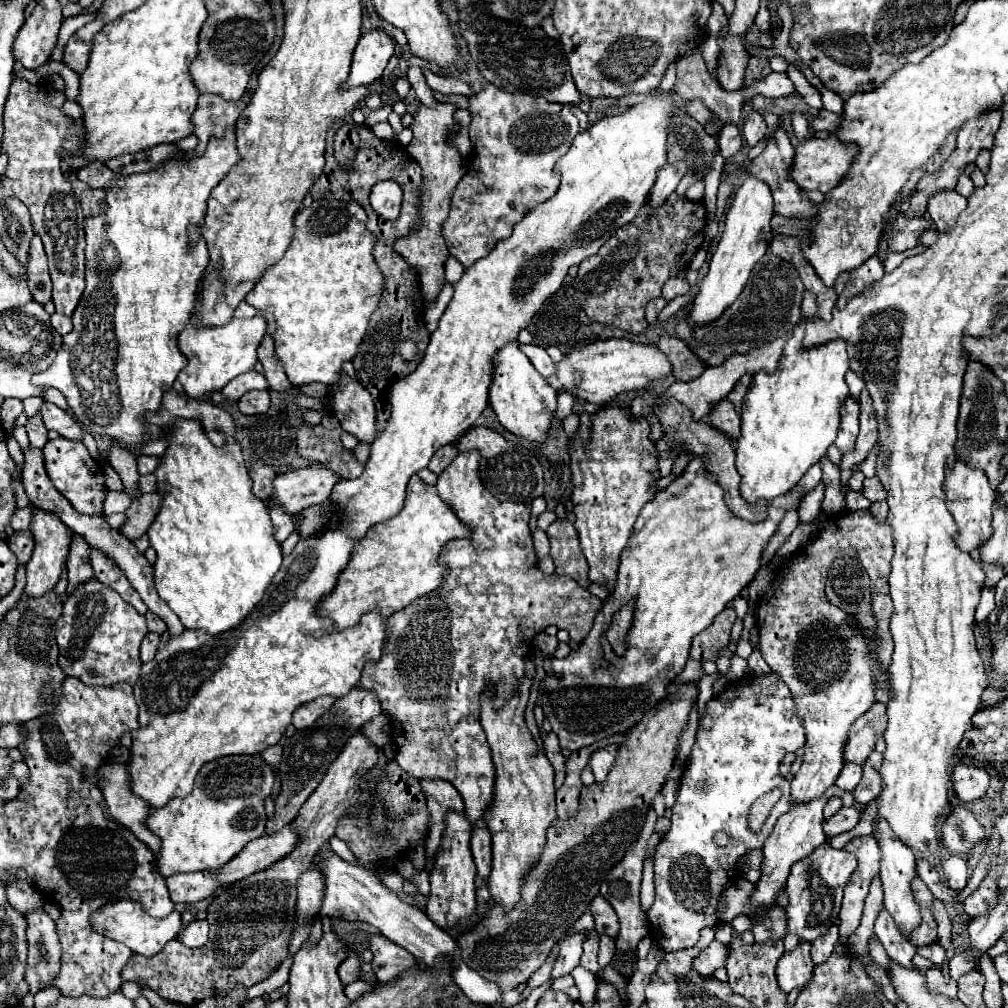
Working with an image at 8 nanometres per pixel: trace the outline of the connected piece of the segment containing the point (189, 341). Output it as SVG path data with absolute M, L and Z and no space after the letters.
M261 316L253 318L233 318L227 326L221 328L197 328L189 322L179 334L177 343L181 352L187 356L187 366L179 372L179 382L183 384L189 398L207 400L211 392L219 392L225 388L229 380L235 376L253 370L257 362L257 346L263 340L267 324Z

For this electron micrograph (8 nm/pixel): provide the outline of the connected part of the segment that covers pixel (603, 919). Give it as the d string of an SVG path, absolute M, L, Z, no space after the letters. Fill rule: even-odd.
M599 894L599 896L593 898L589 910L591 910L591 916L595 920L595 930L599 934L607 934L607 936L615 938L617 932L619 932L619 920L617 920L611 904Z

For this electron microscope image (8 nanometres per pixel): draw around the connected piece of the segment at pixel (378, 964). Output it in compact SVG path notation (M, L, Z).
M369 936L369 950L373 952L373 972L377 982L389 982L407 968L415 968L417 960L395 942L385 936Z

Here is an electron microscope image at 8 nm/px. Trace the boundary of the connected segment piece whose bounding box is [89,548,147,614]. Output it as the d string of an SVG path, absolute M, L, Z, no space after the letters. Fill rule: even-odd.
M91 548L91 566L95 572L95 578L106 586L116 591L127 604L131 604L139 614L147 612L147 606L139 598L137 590L131 586L125 574L118 568L113 560L105 552L99 552L97 548Z

